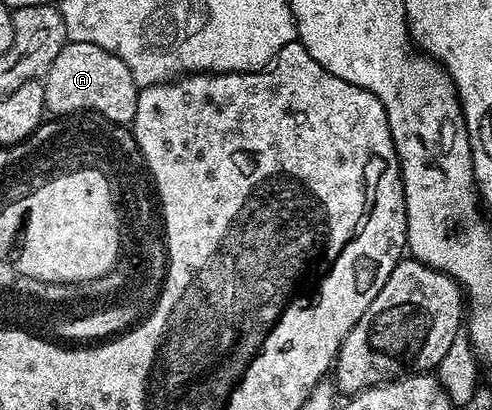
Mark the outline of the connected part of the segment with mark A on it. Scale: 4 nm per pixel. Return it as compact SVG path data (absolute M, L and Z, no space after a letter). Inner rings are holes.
M65 43L54 63L50 63L42 84L44 108L52 115L87 111L100 113L108 120L127 126L134 119L138 107L138 87L134 83L134 75L130 75L130 67L126 67L118 55L110 55L110 51L102 51L102 47L94 47L94 43Z

